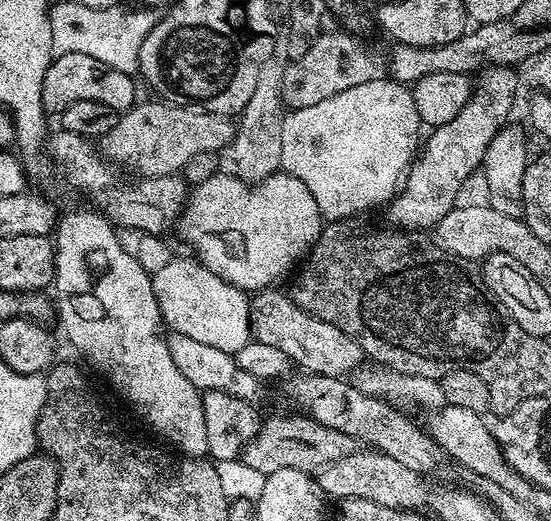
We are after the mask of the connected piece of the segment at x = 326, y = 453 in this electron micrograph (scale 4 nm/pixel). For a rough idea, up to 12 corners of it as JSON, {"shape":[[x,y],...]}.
{"shape":[[268,417],[239,460],[316,475],[358,438],[315,419]]}

